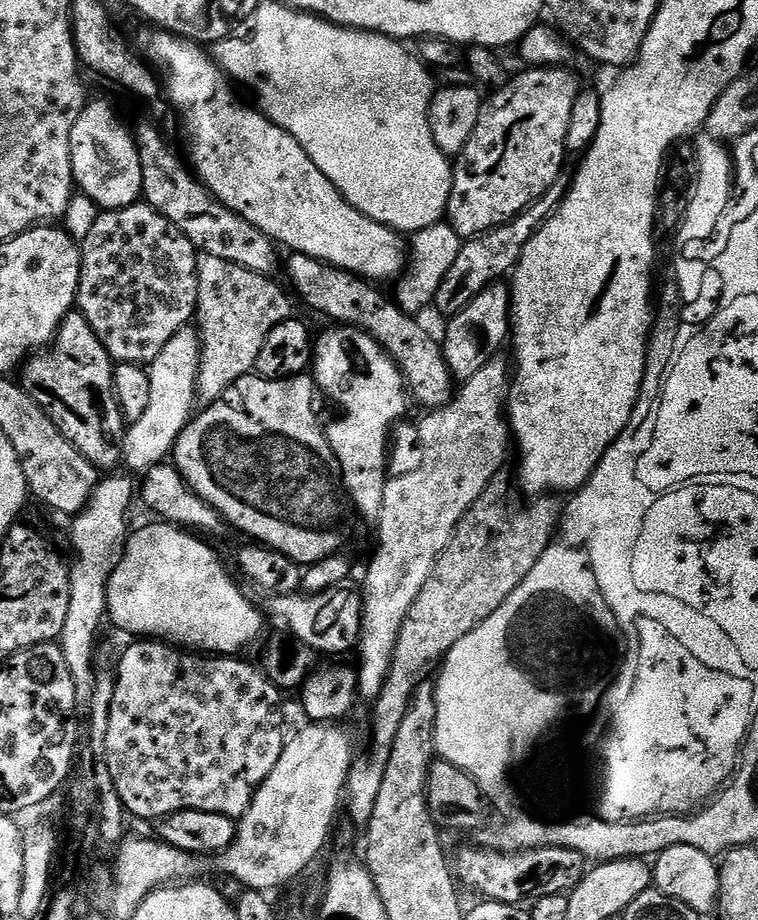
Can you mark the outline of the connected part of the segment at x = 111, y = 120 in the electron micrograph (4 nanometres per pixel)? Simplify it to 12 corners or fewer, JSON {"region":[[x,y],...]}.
{"region":[[104,100],[70,130],[75,187],[97,209],[142,196],[135,135]]}

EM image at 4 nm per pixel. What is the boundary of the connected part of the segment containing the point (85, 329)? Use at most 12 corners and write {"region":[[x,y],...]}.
{"region":[[68,313],[18,380],[97,470],[121,463],[114,361]]}

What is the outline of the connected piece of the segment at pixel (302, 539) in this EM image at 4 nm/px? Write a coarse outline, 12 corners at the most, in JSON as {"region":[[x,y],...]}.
{"region":[[308,374],[238,378],[175,468],[301,566],[352,536]]}

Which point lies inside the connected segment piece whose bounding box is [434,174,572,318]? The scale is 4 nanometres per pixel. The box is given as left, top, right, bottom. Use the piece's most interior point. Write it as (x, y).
(483, 261)

